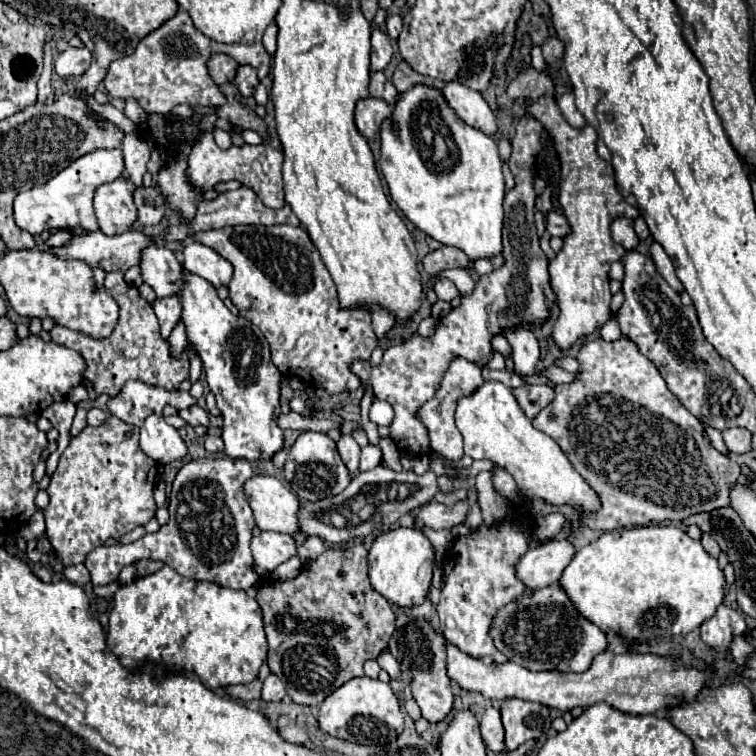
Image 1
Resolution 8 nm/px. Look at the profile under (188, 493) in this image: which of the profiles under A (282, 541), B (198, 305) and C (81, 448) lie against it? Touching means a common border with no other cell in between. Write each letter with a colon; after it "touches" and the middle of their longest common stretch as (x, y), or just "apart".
A: touches (251, 554)
B: touches (239, 458)
C: touches (91, 550)

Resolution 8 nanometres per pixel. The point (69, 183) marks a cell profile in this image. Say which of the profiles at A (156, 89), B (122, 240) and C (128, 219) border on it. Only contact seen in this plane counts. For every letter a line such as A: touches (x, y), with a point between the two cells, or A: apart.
A: apart
B: touches (89, 230)
C: touches (93, 197)

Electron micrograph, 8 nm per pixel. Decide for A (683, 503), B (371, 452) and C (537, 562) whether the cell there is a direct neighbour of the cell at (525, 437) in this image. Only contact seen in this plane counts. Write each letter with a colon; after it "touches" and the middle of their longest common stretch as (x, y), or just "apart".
A: touches (571, 465)
B: apart
C: apart

